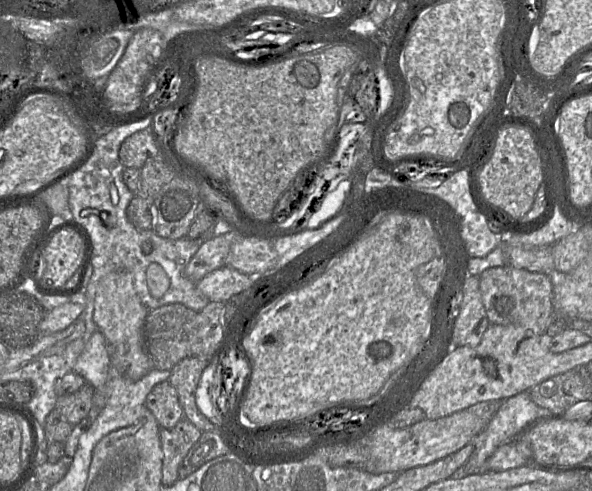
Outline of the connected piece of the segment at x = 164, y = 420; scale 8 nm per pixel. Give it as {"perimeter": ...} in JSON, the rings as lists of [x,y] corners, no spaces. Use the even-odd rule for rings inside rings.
{"perimeter":[[[168,380],[154,386],[145,404],[161,428],[171,429],[184,418],[177,390]]]}

